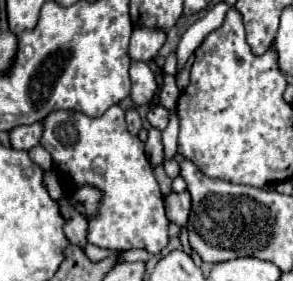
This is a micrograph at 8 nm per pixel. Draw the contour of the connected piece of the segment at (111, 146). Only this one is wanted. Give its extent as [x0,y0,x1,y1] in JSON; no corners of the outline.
[40,106,168,254]

